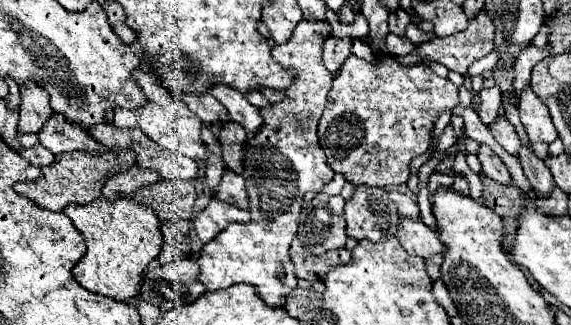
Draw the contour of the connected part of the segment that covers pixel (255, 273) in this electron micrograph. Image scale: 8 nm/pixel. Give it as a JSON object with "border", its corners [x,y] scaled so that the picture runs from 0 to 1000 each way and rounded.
{"border":[[[527,68],[520,74],[520,98],[510,111],[506,129],[485,135],[478,148],[478,178],[496,203],[520,209],[517,258],[499,277],[499,308],[489,320],[478,320],[475,332],[461,332],[461,388],[447,418],[433,418],[429,443],[429,523],[426,548],[433,560],[433,597],[440,622],[440,683],[436,689],[401,689],[394,714],[387,714],[377,738],[363,745],[349,782],[349,855],[356,880],[366,898],[394,892],[408,874],[440,874],[447,880],[447,898],[464,935],[475,935],[475,948],[499,948],[499,917],[520,886],[520,849],[513,831],[513,806],[506,794],[510,745],[520,720],[524,658],[527,658],[527,622],[534,591],[562,591],[562,578],[583,548],[583,523],[569,498],[569,468],[559,449],[555,431],[555,375],[566,351],[573,283],[580,271],[583,234],[566,203],[562,154],[569,117],[580,105],[576,68]]]}

